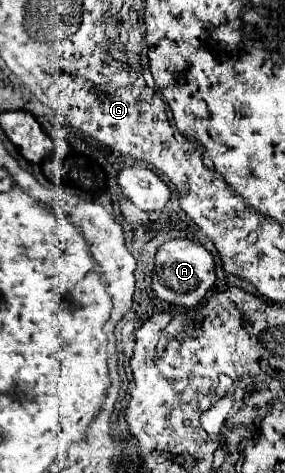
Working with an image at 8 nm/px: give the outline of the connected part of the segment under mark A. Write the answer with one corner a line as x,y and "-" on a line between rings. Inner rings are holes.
176,239
176,241
164,243
158,249
156,259
154,259
152,289
160,299
164,299
176,307
192,309
204,299
206,291
214,285
214,281
216,281
214,259
206,247
186,241
186,239

